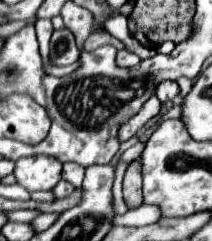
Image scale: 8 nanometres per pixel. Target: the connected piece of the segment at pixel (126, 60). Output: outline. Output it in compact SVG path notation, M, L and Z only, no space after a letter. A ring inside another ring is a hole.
M120 50L118 56L116 56L116 64L118 64L120 68L132 68L132 66L138 64L138 62L140 62L140 58L138 58L136 54L128 52L128 50Z

